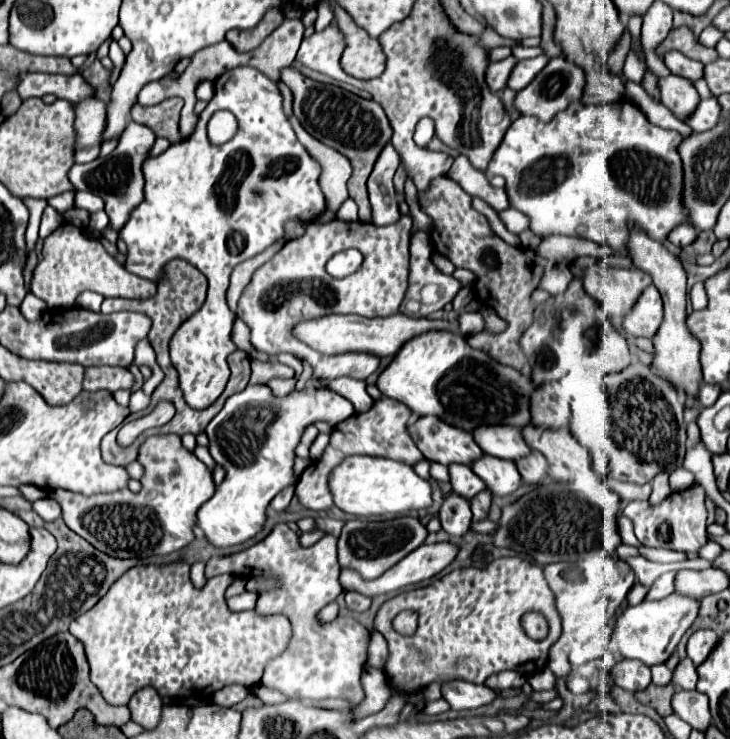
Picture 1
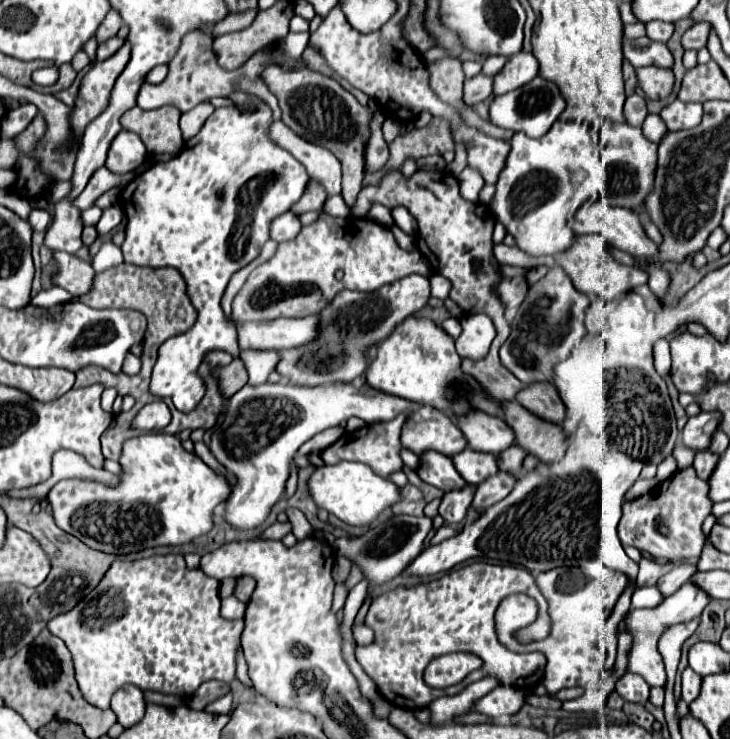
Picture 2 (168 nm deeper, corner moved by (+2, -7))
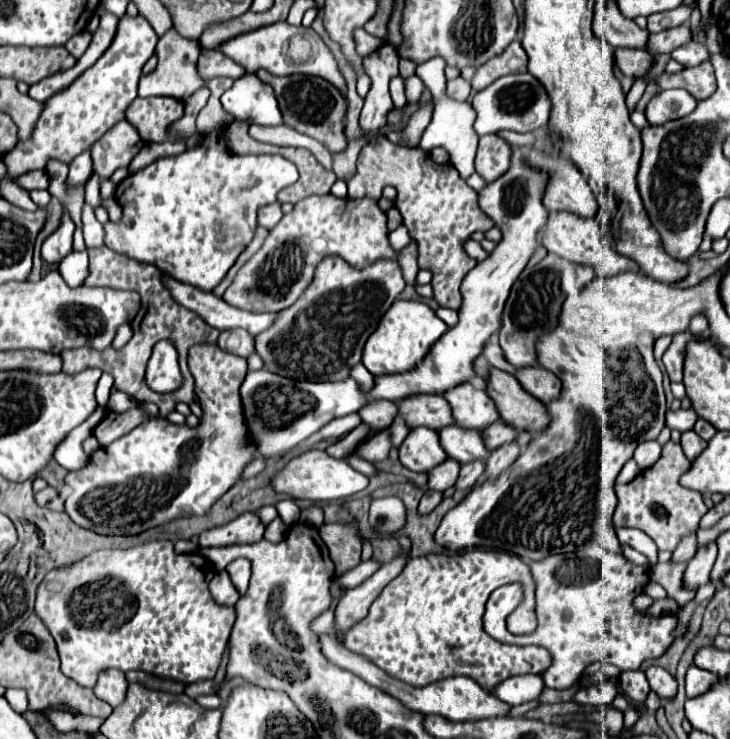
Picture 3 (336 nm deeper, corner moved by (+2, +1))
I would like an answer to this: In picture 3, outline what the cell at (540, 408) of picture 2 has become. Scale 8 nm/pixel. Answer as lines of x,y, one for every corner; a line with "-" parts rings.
522,368
516,372
516,378
528,394
542,400
544,404
550,404
560,396
562,390
560,378
544,368

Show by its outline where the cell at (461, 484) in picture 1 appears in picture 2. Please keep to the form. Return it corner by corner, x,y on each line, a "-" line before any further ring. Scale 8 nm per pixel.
424,452
424,456
420,456
416,474
420,476
422,482
432,484
442,492
450,492
466,484
464,478
454,468
452,460
448,456
440,456
438,452

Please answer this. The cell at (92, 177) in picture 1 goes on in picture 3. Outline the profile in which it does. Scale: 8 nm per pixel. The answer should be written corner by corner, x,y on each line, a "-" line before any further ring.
122,120
100,140
96,140
96,144
92,144
94,172
98,172
102,178
110,178
114,170
126,168
142,146
144,142
138,130
130,122

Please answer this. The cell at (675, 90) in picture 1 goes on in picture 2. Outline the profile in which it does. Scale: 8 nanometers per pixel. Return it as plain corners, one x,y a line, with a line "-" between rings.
656,66
636,68
636,78
644,94
652,100
666,98
674,86
674,74
670,68
656,68

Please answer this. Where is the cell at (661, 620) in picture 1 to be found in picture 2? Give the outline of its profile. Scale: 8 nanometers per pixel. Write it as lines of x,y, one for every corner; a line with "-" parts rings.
688,582
684,586
680,586
672,596
664,598
664,602
656,608
642,608
642,610
630,610
630,614
626,616
626,628
632,632
634,636
634,644
628,652
628,670
634,674
640,674
650,686
666,686
666,672
664,672
664,662
662,656
658,652
658,638
674,624
692,620
696,616
702,614
704,606
710,602
710,596
696,588
696,584

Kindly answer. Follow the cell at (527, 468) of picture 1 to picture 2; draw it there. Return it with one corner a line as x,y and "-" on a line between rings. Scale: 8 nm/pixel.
514,444
512,448
508,448
508,452
500,452
500,456
496,456
496,460
498,460
498,464
500,464
500,470
518,474
518,468
522,466
524,456
526,456
526,452
524,452
520,446

